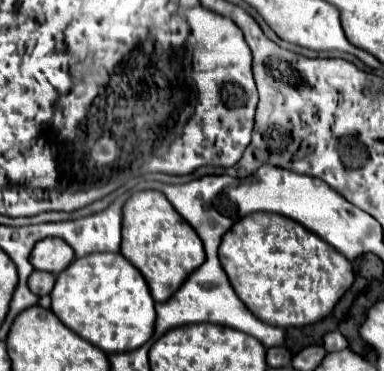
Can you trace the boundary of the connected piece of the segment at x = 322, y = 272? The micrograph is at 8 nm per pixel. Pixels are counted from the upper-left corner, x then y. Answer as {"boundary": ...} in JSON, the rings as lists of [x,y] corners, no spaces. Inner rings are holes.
{"boundary":[[[252,213],[240,219],[230,231],[222,237],[220,261],[228,279],[242,299],[242,303],[262,321],[276,327],[304,327],[316,323],[330,315],[340,297],[350,289],[354,281],[354,271],[350,261],[338,253],[332,245],[326,245],[318,235],[310,233],[306,227],[294,219],[276,215],[276,213]]]}

